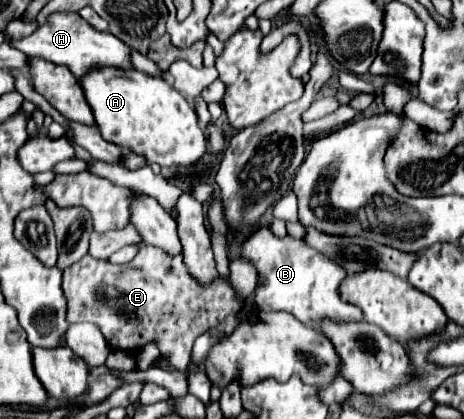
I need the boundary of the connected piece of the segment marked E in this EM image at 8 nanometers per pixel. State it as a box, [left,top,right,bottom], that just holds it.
[61,245,241,371]

